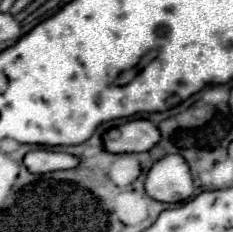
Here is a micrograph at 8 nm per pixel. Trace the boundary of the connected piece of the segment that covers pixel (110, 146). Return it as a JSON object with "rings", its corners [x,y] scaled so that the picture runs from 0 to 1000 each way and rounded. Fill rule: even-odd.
{"rings":[[[558,517],[446,578],[464,655],[627,655],[687,603],[687,560],[644,517]]]}

